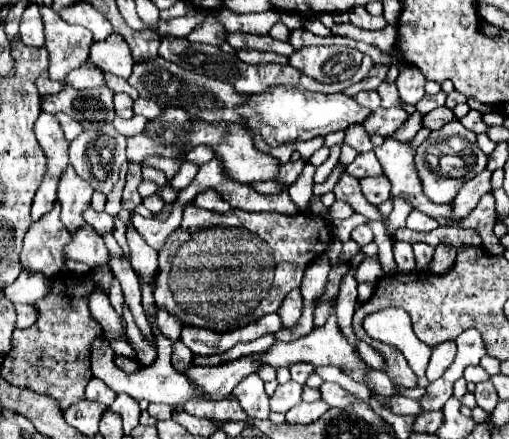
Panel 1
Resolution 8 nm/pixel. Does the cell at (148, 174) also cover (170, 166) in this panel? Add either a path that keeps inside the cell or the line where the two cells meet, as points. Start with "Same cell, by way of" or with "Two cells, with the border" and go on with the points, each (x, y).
Two cells, with the border (141, 168), (145, 166), (152, 166), (153, 168), (157, 168), (157, 170), (161, 170), (161, 172), (164, 172), (165, 176), (169, 180)

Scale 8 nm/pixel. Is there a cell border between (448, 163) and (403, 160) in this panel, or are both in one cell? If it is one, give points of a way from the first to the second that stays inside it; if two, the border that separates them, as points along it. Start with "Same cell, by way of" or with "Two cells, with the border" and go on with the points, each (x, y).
Two cells, with the border (416, 147), (414, 161), (425, 194), (430, 198), (430, 201), (436, 202), (437, 204), (452, 203)

